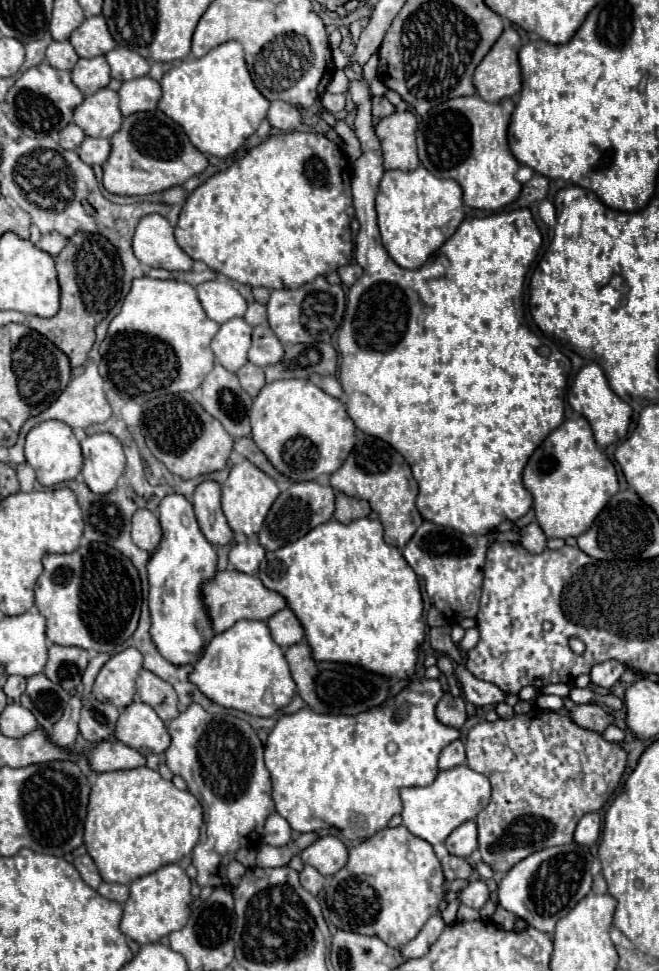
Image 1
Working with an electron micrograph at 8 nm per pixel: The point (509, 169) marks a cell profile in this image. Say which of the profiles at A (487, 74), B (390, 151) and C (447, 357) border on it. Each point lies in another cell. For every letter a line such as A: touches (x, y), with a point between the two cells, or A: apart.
A: touches (490, 101)
B: touches (416, 142)
C: touches (492, 211)

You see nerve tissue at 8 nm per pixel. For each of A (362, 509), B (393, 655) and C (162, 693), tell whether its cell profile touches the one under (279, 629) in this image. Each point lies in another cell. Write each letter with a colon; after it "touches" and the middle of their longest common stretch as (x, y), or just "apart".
A: apart
B: touches (298, 620)
C: apart

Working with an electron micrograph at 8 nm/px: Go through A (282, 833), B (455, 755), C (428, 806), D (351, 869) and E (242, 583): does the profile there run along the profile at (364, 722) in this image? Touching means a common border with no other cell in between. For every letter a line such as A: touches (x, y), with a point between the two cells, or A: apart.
A: touches (286, 820)
B: touches (441, 751)
C: touches (413, 786)
D: touches (370, 835)
E: apart

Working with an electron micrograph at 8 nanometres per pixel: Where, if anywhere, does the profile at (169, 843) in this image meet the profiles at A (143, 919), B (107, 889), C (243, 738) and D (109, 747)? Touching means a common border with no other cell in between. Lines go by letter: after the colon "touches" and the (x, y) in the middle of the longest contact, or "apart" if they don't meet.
A: touches (153, 871)
B: touches (115, 882)
C: touches (202, 817)
D: touches (121, 769)

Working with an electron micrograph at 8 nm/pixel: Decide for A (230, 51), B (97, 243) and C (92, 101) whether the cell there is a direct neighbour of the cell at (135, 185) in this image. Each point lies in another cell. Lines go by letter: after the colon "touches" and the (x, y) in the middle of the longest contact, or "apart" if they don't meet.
A: touches (183, 131)
B: apart
C: touches (119, 128)

